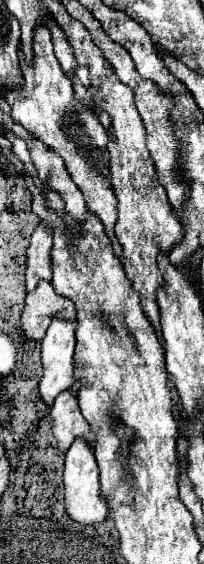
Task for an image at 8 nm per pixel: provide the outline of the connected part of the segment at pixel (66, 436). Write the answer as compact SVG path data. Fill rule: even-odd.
M65 390L55 398L51 406L51 418L53 418L53 434L59 442L61 452L69 450L69 446L77 436L83 436L87 442L93 444L93 430L89 422L85 422L77 406L77 396L71 390Z

